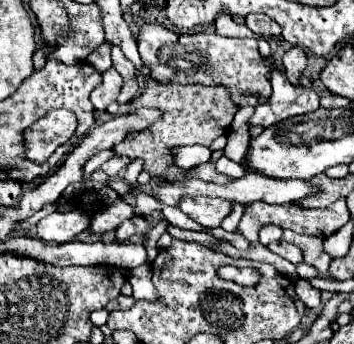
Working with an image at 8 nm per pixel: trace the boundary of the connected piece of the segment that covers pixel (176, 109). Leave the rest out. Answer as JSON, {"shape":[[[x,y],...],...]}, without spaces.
{"shape":[[[149,79],[143,95],[133,99],[129,111],[137,107],[157,107],[163,111],[163,119],[149,129],[129,135],[121,145],[115,145],[113,151],[117,157],[143,159],[143,171],[151,177],[157,177],[163,167],[171,165],[171,149],[177,145],[209,145],[219,135],[225,135],[227,127],[233,121],[237,107],[233,105],[225,87],[203,87],[203,85],[161,85]]]}

